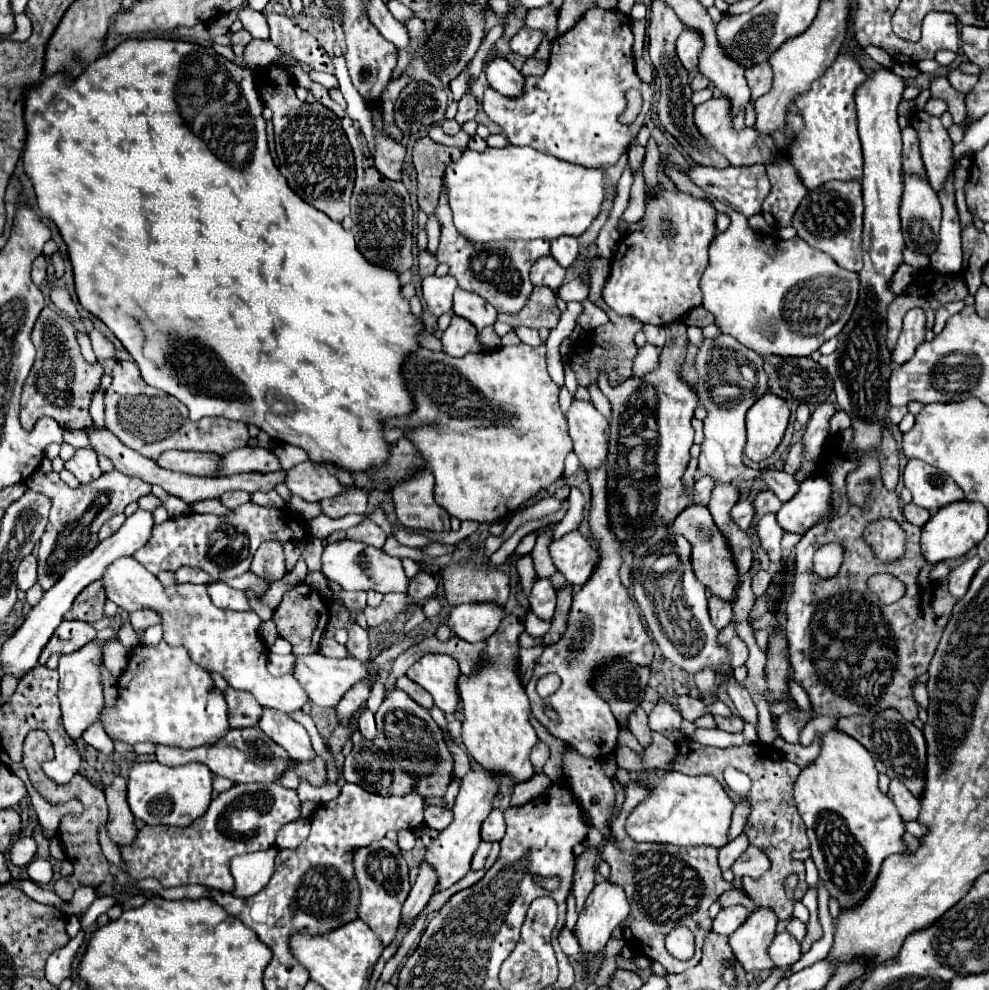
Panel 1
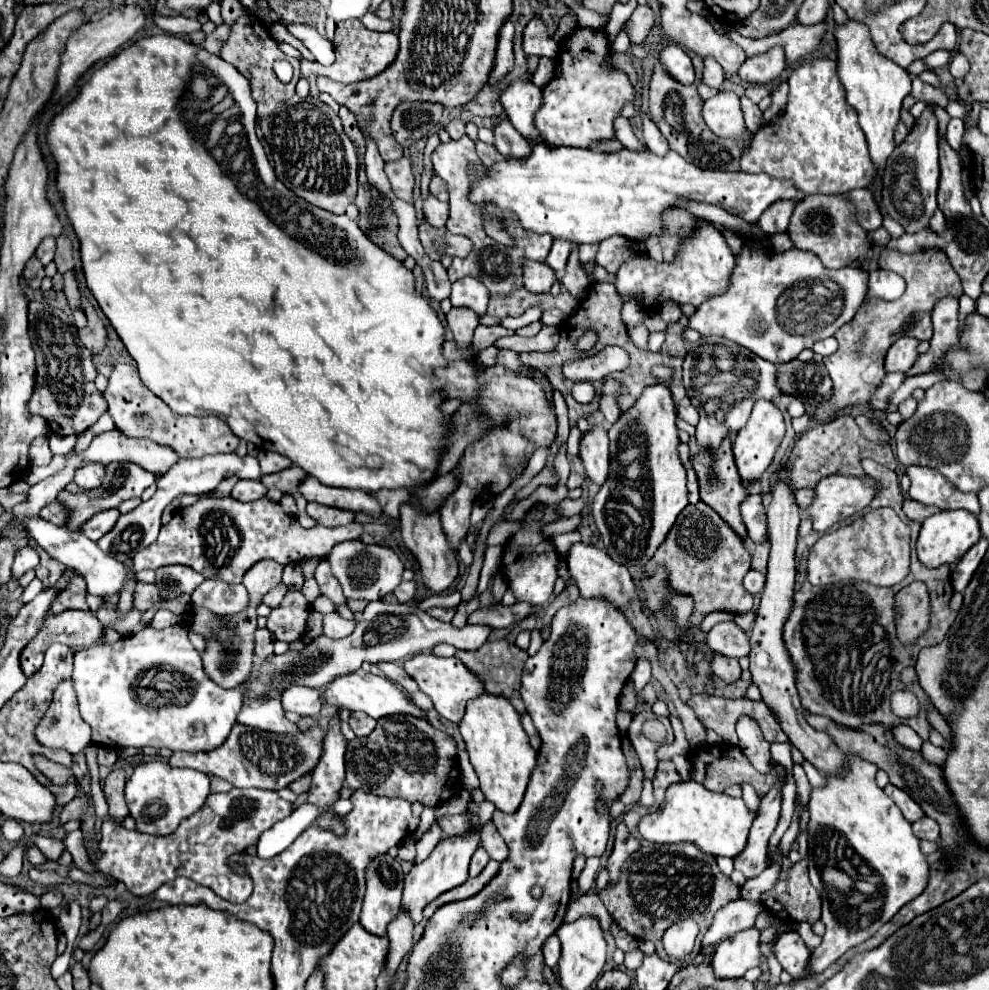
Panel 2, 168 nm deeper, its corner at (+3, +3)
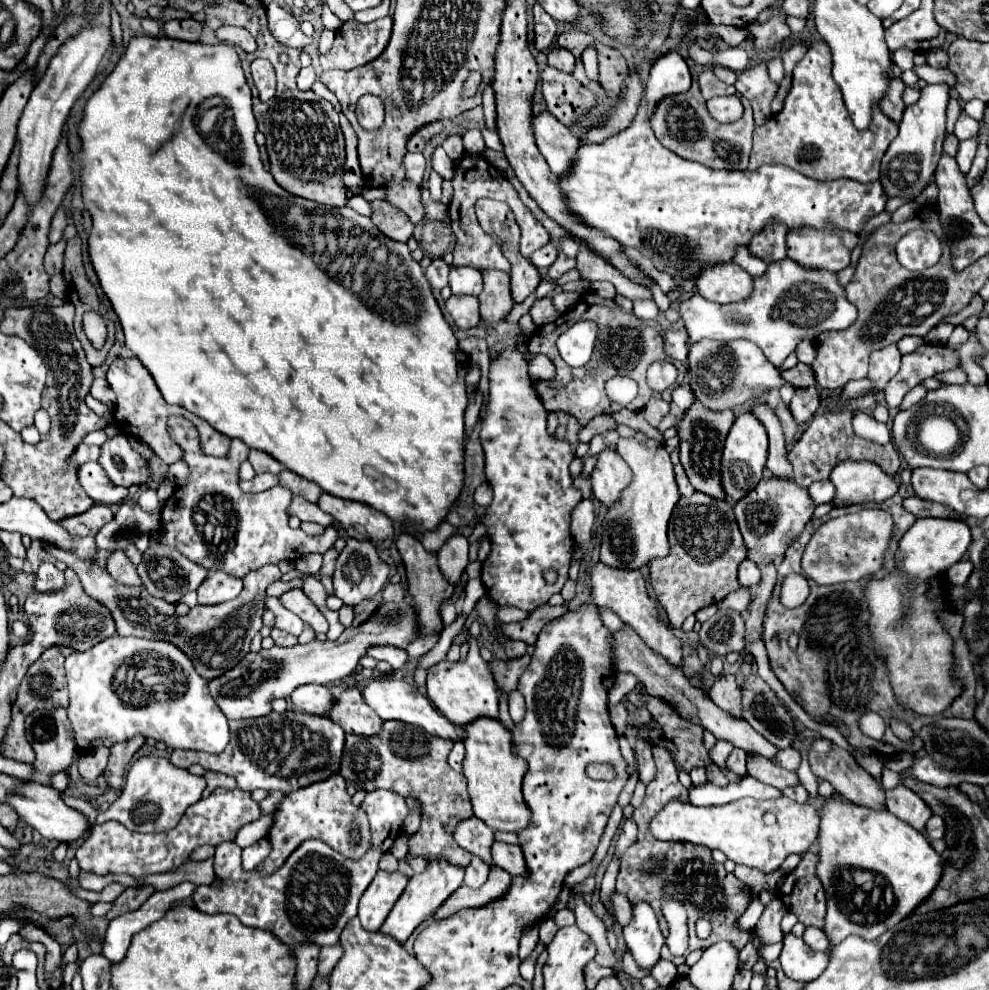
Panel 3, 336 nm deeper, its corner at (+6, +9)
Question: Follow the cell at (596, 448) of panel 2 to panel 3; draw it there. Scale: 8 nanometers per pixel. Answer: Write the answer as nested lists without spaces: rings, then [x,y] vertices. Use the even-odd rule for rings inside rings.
[[[614,449],[600,451],[596,457],[596,467],[590,475],[594,497],[610,507],[620,499],[620,491],[630,483],[632,473],[622,457]]]

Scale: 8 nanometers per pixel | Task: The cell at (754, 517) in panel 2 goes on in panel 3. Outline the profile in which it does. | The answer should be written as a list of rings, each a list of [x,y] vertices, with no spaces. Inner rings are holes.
[[[762,479],[746,497],[742,497],[736,507],[736,521],[740,525],[744,543],[748,547],[748,559],[754,563],[770,563],[778,557],[782,557],[788,549],[788,545],[800,535],[808,519],[812,517],[814,505],[808,495],[808,491],[794,481],[782,481],[782,479]]]

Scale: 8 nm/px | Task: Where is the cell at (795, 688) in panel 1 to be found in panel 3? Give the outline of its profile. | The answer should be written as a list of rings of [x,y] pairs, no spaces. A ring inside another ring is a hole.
[[[794,785],[794,787],[790,787],[790,789],[782,791],[782,793],[784,793],[788,799],[796,801],[796,803],[806,803],[806,801],[808,801],[808,793],[806,793],[804,785]]]

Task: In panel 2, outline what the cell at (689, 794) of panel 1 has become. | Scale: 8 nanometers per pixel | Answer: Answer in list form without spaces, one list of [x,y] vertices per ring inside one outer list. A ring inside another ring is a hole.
[[[685,781],[671,785],[665,795],[665,803],[655,813],[641,819],[641,837],[653,843],[695,843],[709,855],[723,855],[735,859],[747,845],[747,835],[751,829],[755,811],[749,811],[743,799],[729,797],[725,793],[713,793],[697,781]]]

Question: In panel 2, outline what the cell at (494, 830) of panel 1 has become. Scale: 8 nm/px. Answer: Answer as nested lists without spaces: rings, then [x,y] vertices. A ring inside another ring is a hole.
[[[489,823],[489,825],[485,825],[485,827],[481,829],[481,845],[483,845],[485,851],[489,853],[489,857],[491,857],[493,861],[497,861],[497,863],[505,861],[507,855],[509,855],[509,847],[505,845],[503,837],[495,831],[495,825],[493,825],[493,823]]]

